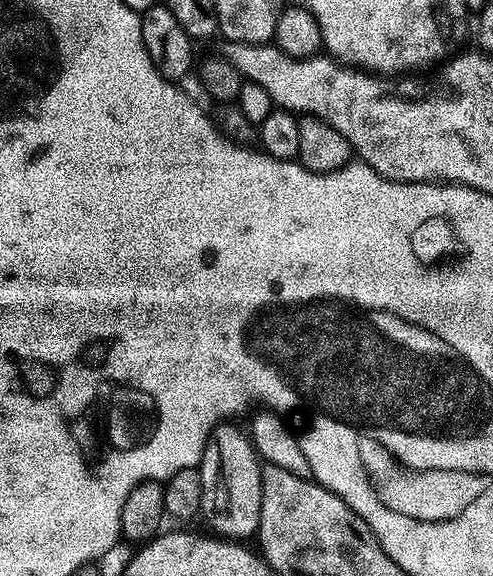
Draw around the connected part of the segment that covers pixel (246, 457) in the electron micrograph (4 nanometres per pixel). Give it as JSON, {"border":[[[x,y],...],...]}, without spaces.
{"border":[[[222,421],[213,428],[209,440],[205,442],[205,452],[201,454],[199,470],[203,477],[203,505],[201,515],[210,523],[212,530],[220,536],[233,539],[245,539],[247,535],[256,536],[261,512],[261,469],[263,463],[257,450],[253,448],[253,440],[246,428],[236,427],[233,421]]]}

